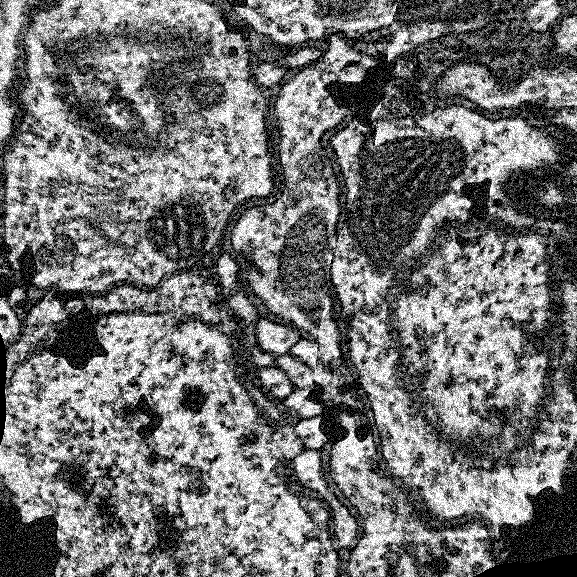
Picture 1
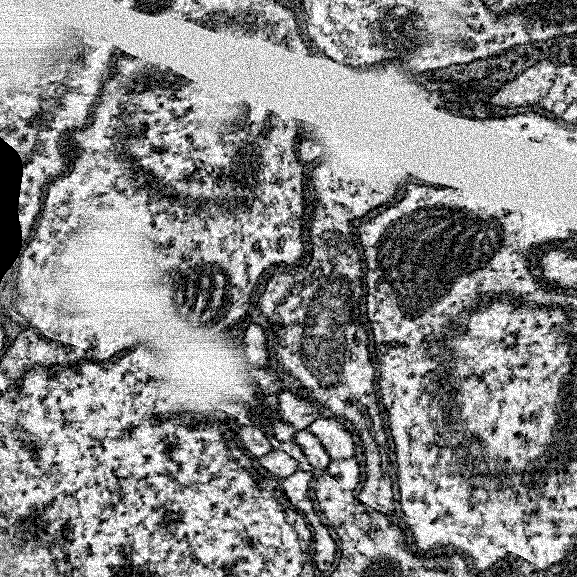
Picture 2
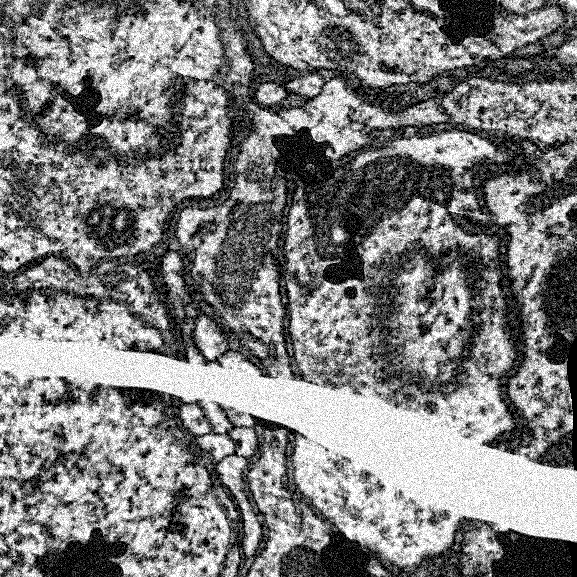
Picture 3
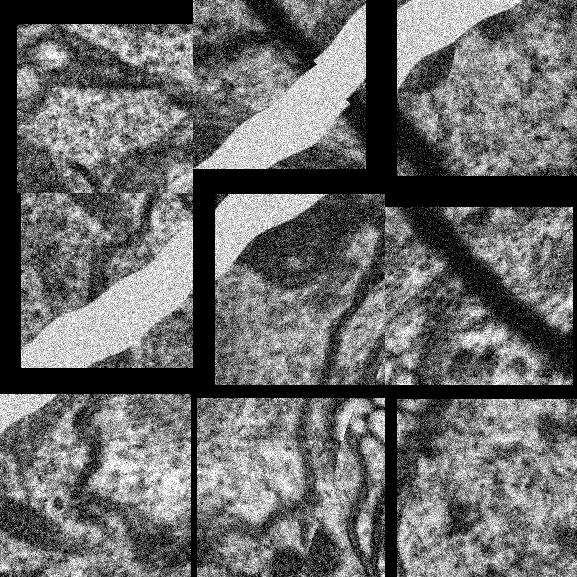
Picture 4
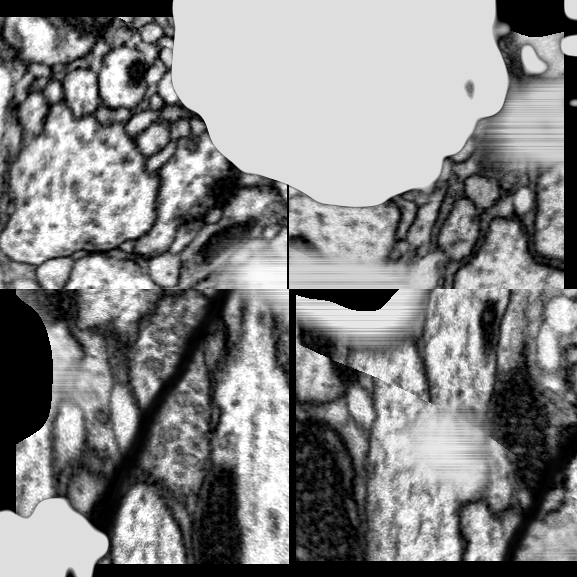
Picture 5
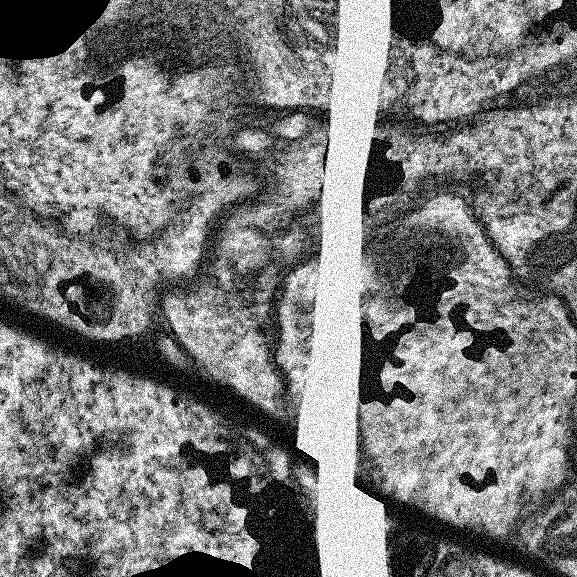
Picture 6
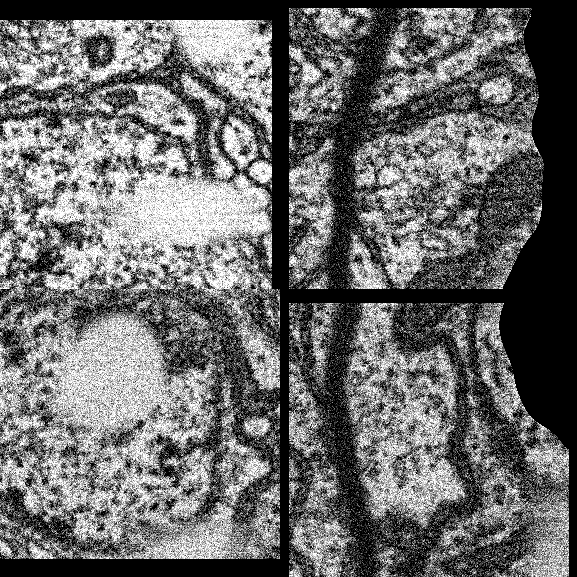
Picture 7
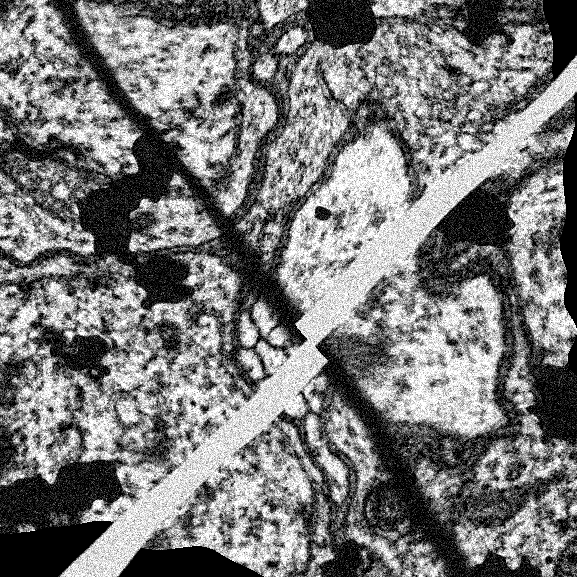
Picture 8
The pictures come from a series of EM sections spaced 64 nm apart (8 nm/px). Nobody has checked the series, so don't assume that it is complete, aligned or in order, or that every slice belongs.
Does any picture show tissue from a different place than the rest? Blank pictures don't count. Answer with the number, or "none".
5

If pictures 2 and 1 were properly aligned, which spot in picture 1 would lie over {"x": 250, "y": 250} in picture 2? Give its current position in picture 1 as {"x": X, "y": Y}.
{"x": 218, "y": 192}

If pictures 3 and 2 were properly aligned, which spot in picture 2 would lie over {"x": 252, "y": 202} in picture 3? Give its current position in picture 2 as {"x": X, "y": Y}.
{"x": 333, "y": 269}

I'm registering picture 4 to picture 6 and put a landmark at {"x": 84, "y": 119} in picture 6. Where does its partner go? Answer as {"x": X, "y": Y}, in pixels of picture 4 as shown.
{"x": 504, "y": 80}

